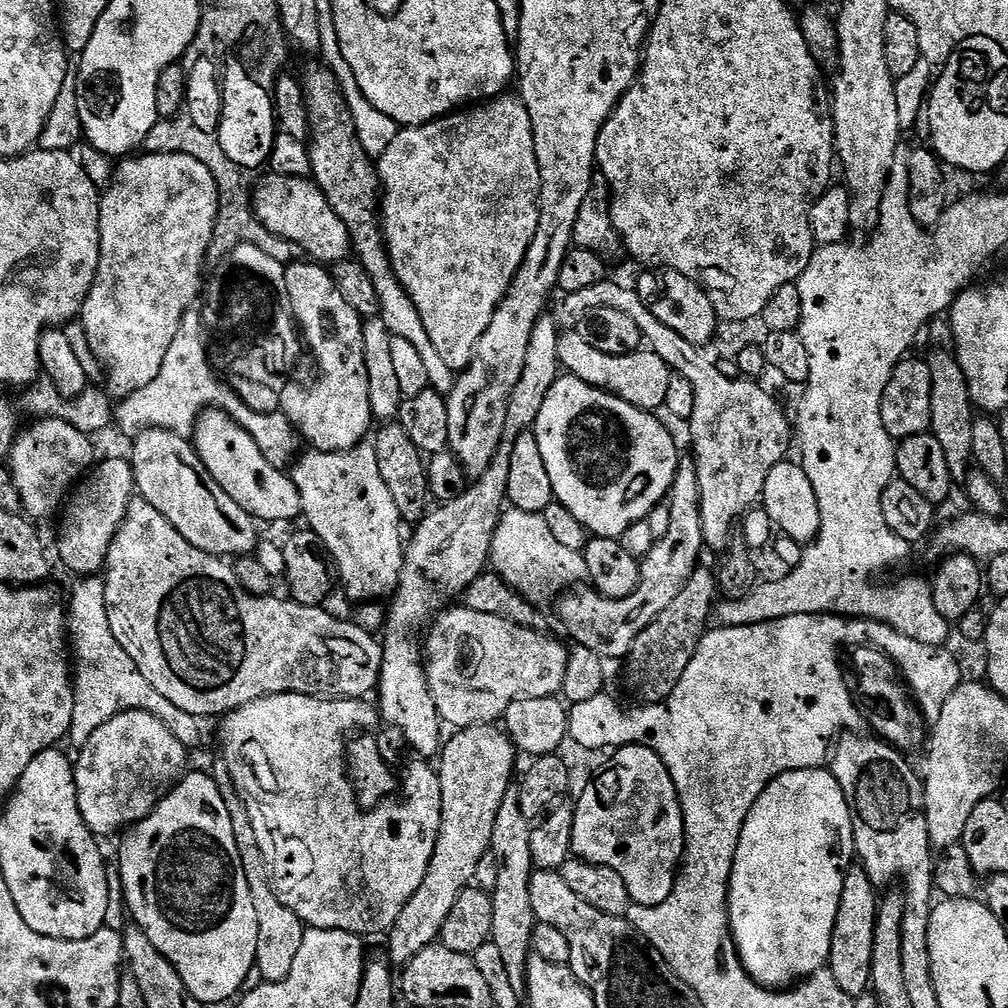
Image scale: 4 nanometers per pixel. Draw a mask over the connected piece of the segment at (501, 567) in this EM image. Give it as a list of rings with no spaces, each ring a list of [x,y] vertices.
[[[509,507],[501,515],[500,525],[496,527],[494,572],[516,593],[537,606],[543,605],[543,600],[548,600],[551,596],[559,597],[565,590],[583,585],[588,578],[583,552],[561,546],[554,539],[550,526],[546,526],[543,514],[514,507]]]

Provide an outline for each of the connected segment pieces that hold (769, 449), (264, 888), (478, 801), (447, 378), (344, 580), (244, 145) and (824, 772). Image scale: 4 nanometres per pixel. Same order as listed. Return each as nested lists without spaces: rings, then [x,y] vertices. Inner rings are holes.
[[[605,278],[598,286],[587,290],[574,290],[563,297],[558,311],[561,329],[572,330],[583,321],[589,308],[609,308],[626,314],[638,322],[644,335],[644,344],[666,362],[678,376],[684,376],[694,390],[691,455],[696,462],[702,534],[709,549],[723,553],[734,539],[732,523],[739,521],[749,508],[763,497],[766,478],[770,470],[789,455],[788,447],[794,444],[794,428],[790,416],[780,409],[780,404],[764,388],[751,384],[745,378],[732,379],[717,369],[711,359],[704,357],[699,347],[686,342],[669,326],[663,325],[642,302],[635,287],[619,284]]]
[[[223,762],[217,763],[214,779],[216,785],[220,787],[220,795],[226,802],[226,810],[230,812],[230,822],[234,825],[234,842],[238,842],[238,854],[242,858],[242,870],[246,870],[246,882],[250,882],[252,909],[258,913],[258,950],[254,957],[255,971],[258,976],[260,972],[261,981],[270,984],[282,982],[282,978],[290,974],[294,966],[294,958],[298,958],[298,949],[302,947],[306,925],[300,921],[298,914],[294,914],[294,910],[282,906],[282,902],[272,889],[272,877],[268,875],[266,858],[262,858],[262,850],[258,846],[258,834],[254,834],[250,814],[242,798],[236,793],[232,779],[228,776],[228,768]]]
[[[491,724],[462,728],[452,734],[449,740],[447,737],[438,757],[442,786],[440,837],[434,858],[430,858],[426,878],[422,878],[422,886],[414,890],[414,898],[406,902],[402,914],[398,914],[398,922],[394,922],[386,934],[386,956],[393,965],[407,965],[414,954],[426,950],[441,939],[441,932],[454,904],[473,883],[478,862],[492,847],[494,818],[498,818],[498,806],[502,806],[506,790],[513,787],[512,771],[516,768],[516,756],[518,749],[507,731]]]
[[[327,66],[308,68],[302,75],[304,105],[308,111],[308,134],[310,143],[308,153],[312,159],[311,179],[322,190],[322,194],[330,202],[334,214],[342,218],[346,230],[352,239],[352,250],[355,259],[370,276],[374,290],[378,293],[380,303],[380,319],[392,337],[403,338],[410,342],[414,350],[422,358],[426,369],[428,387],[433,392],[447,394],[456,385],[457,373],[446,366],[442,354],[438,354],[434,342],[430,342],[430,334],[426,334],[426,326],[422,326],[422,317],[410,302],[410,294],[398,282],[388,257],[388,249],[384,247],[382,231],[382,189],[380,173],[373,157],[364,152],[354,126],[354,118],[348,109],[346,98],[336,81],[336,75]]]
[[[361,442],[345,452],[306,452],[291,465],[290,475],[300,495],[303,519],[308,519],[307,527],[318,534],[326,550],[330,550],[339,587],[341,584],[345,594],[355,602],[380,602],[391,597],[400,585],[406,540],[405,537],[400,537],[402,519],[394,504],[393,495],[378,470],[374,444]]]
[[[233,58],[220,76],[224,118],[222,127],[222,144],[226,152],[240,164],[263,169],[272,157],[273,142],[278,135],[275,115],[275,103],[271,93],[262,87],[247,65]]]
[[[827,767],[784,772],[778,778],[774,778],[774,782],[770,782],[766,786],[766,790],[762,790],[758,802],[754,802],[754,806],[742,826],[742,834],[738,838],[738,850],[734,854],[732,863],[732,877],[728,883],[728,921],[732,927],[736,952],[740,956],[740,961],[744,963],[744,969],[761,986],[773,990],[784,990],[812,976],[819,968],[828,964],[828,956],[831,954],[831,935],[834,934],[835,918],[838,917],[844,876],[853,866],[855,856],[856,843],[852,829],[852,815],[848,809],[846,794],[842,794],[842,786],[838,786],[834,774]]]

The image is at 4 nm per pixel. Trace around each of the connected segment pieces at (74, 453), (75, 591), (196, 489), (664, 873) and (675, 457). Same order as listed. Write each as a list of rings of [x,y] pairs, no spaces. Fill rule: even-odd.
[[[37,420],[40,420],[37,424],[32,424],[29,428],[27,425],[17,435],[10,453],[14,486],[18,486],[23,511],[33,521],[48,520],[56,511],[59,513],[70,493],[77,487],[78,481],[93,467],[95,461],[89,433],[78,430],[64,420]]]
[[[85,575],[76,580],[72,588],[72,597],[66,600],[66,627],[70,633],[70,644],[74,656],[80,661],[74,664],[74,718],[70,722],[67,739],[72,740],[73,749],[86,746],[90,734],[98,730],[98,726],[106,726],[110,718],[130,710],[142,710],[154,714],[175,736],[184,741],[184,747],[195,750],[204,740],[204,732],[200,729],[201,721],[194,714],[186,714],[169,702],[163,694],[158,694],[146,678],[142,678],[142,670],[122,650],[118,638],[114,638],[114,630],[110,630],[110,618],[106,614],[106,586],[99,575]]]
[[[145,428],[134,438],[131,463],[139,499],[150,502],[150,506],[154,506],[154,510],[158,510],[158,514],[162,514],[162,518],[166,518],[166,522],[170,522],[170,526],[174,526],[174,530],[178,530],[178,534],[190,542],[190,546],[198,546],[198,550],[221,558],[239,558],[255,553],[258,543],[257,521],[246,510],[242,510],[242,506],[238,506],[238,502],[234,502],[234,498],[230,498],[230,494],[226,494],[218,482],[214,482],[191,439],[170,430]]]
[[[627,744],[609,756],[608,765],[581,790],[580,801],[575,801],[572,851],[579,859],[615,870],[626,882],[633,904],[658,906],[658,902],[670,898],[684,859],[684,811],[678,790],[666,762],[646,746]]]
[[[561,375],[554,382],[550,394],[546,394],[534,431],[538,450],[542,450],[546,470],[550,473],[552,495],[555,503],[566,506],[566,510],[570,510],[570,514],[574,514],[593,537],[617,539],[639,520],[647,520],[672,491],[682,452],[676,449],[671,430],[656,416],[659,415],[590,386],[577,376]]]

